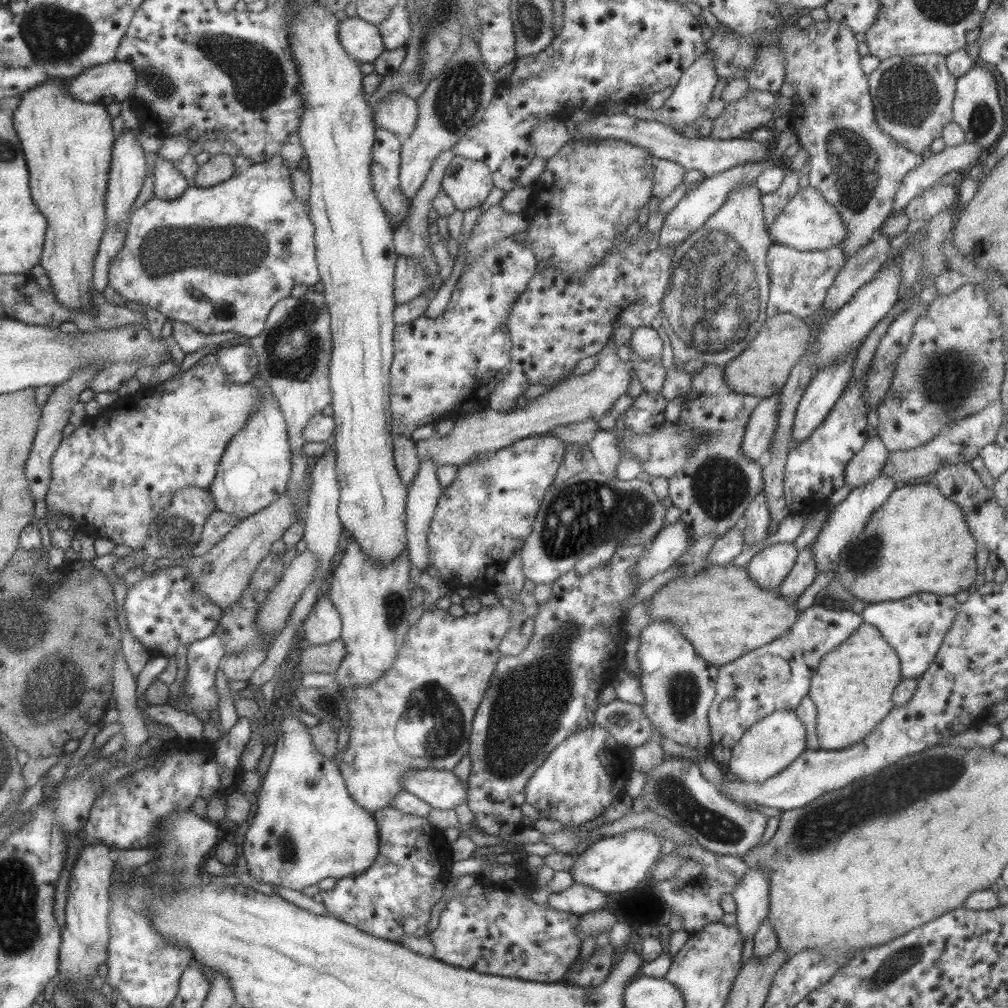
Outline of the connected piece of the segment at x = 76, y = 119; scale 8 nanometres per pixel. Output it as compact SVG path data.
M67 78L47 79L22 94L12 112L12 123L21 144L29 172L31 200L45 216L45 242L38 264L49 279L49 289L55 302L71 310L90 310L94 292L93 263L106 227L104 200L110 167L111 148L115 141L111 119L103 104L79 102L66 92Z

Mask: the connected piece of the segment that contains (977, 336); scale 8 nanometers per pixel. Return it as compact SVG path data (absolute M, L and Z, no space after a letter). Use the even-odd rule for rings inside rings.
M965 282L949 294L937 295L926 306L926 311L915 319L907 344L895 357L887 392L877 406L876 436L889 452L925 444L950 423L976 414L990 402L1000 400L1006 352L1002 341L1002 322L992 310L986 288L982 284Z

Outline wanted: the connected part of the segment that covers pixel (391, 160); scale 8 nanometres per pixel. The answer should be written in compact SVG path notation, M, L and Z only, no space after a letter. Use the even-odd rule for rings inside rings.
M375 127L375 140L371 144L370 185L385 214L394 220L391 228L395 230L404 223L410 200L399 190L401 140L383 129Z

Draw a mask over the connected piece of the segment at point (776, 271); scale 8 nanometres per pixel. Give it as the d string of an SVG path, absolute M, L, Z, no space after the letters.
M771 243L766 252L765 264L770 281L766 302L766 318L788 312L799 318L815 316L823 303L827 288L832 286L839 269L845 264L841 247L831 245L823 250L797 251L782 244Z

